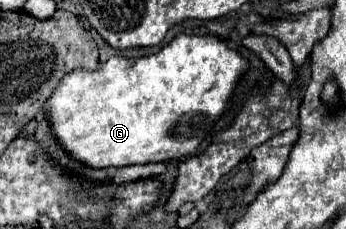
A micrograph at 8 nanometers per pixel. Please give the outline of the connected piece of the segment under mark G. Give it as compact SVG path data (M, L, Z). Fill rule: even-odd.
M177 35L169 45L153 55L127 59L111 57L95 71L75 69L55 89L53 97L43 107L53 139L77 163L91 169L145 165L153 161L181 159L195 153L199 143L211 133L213 123L221 117L227 101L249 63L223 41L213 35Z

